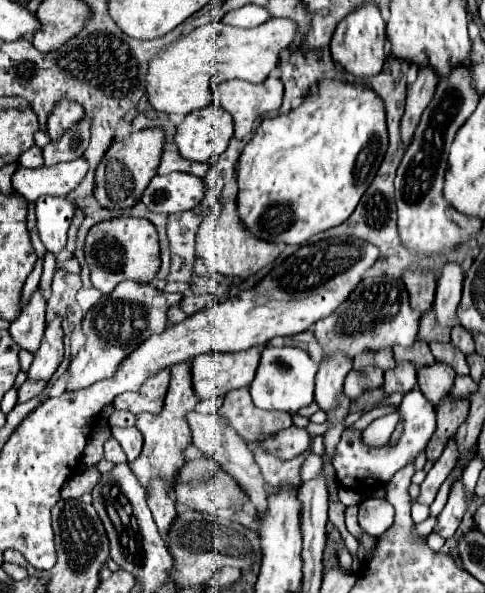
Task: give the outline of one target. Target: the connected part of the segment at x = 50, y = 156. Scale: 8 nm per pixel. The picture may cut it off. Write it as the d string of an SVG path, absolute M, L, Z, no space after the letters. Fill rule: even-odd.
M85 114L85 118L79 124L73 124L73 128L69 128L59 140L51 140L43 148L45 164L53 166L59 162L81 158L83 152L87 150L89 136L91 136L91 118Z

